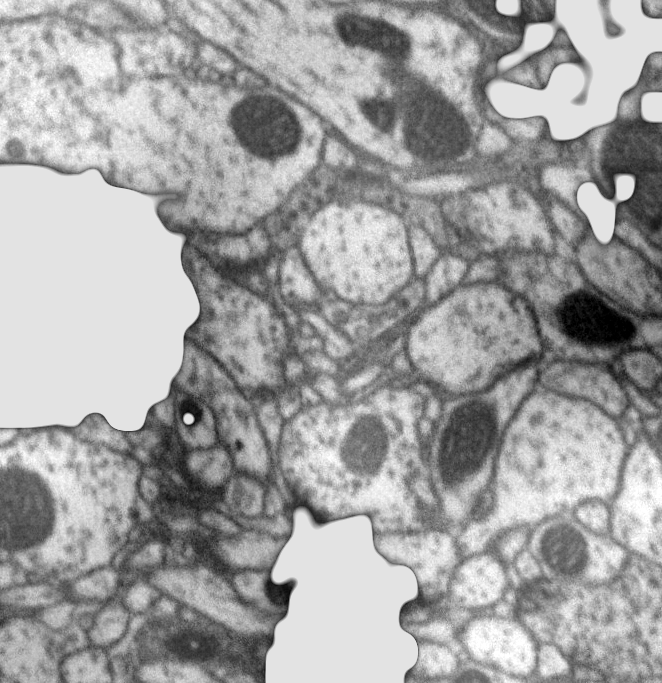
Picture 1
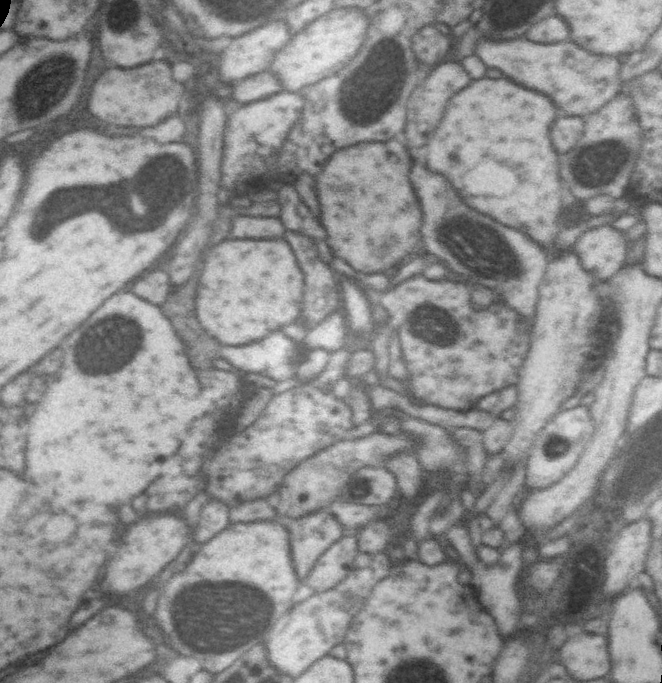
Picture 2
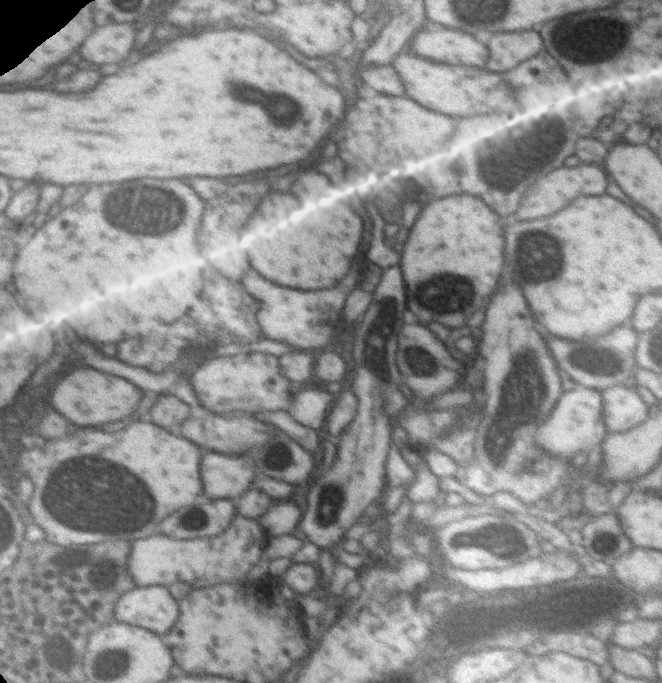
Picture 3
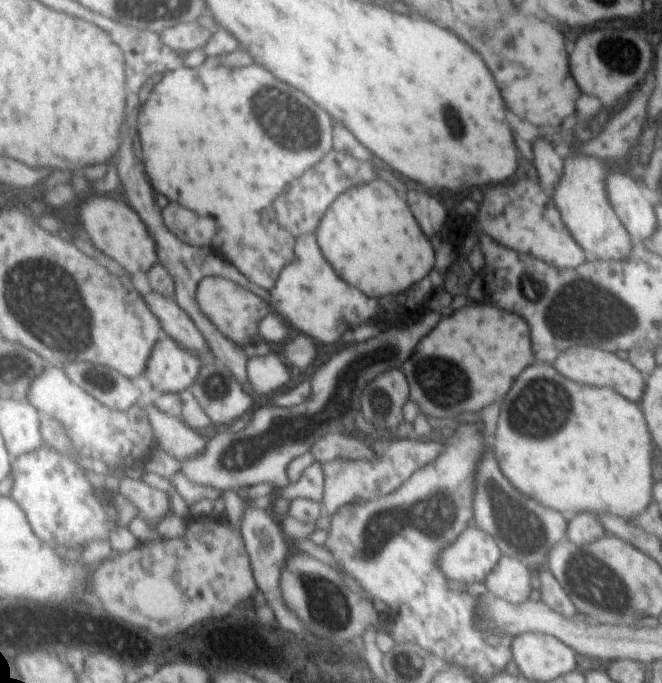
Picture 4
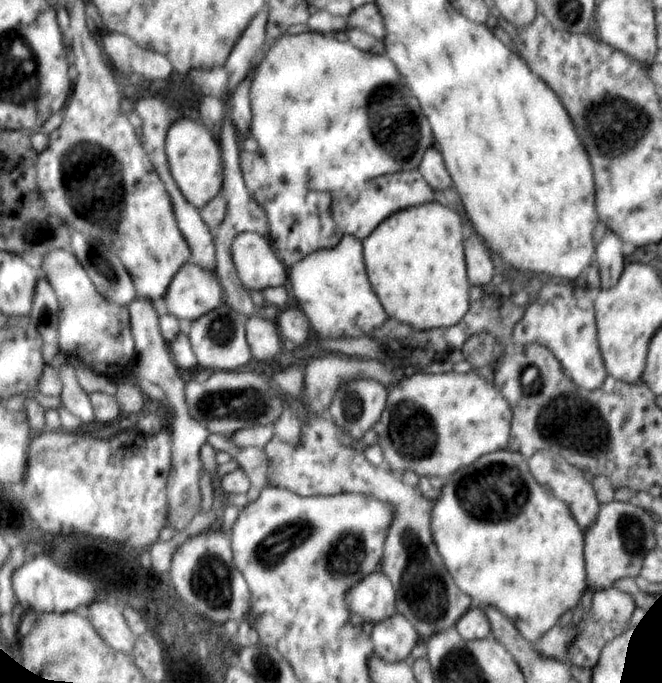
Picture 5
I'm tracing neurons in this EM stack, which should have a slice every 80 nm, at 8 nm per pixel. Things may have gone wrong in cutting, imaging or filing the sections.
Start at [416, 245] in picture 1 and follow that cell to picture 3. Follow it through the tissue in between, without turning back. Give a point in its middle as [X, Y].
[312, 187]

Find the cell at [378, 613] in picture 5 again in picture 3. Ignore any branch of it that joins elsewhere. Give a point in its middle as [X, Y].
[576, 426]

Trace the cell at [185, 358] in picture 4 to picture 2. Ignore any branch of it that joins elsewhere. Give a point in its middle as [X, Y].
[310, 534]

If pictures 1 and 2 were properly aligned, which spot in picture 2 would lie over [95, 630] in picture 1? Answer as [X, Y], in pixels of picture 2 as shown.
[552, 642]

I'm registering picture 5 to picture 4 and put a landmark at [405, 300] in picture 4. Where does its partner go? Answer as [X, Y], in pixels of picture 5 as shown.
[416, 337]

